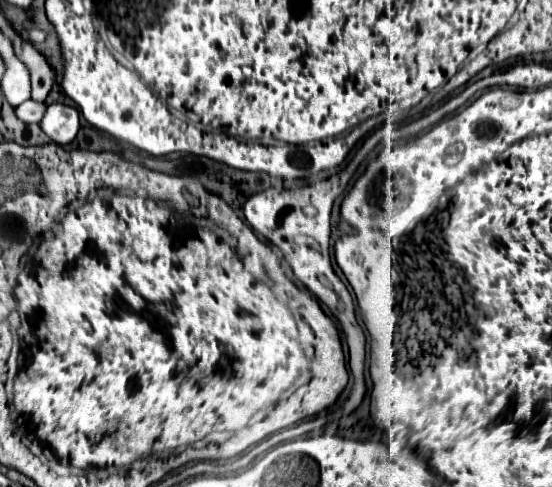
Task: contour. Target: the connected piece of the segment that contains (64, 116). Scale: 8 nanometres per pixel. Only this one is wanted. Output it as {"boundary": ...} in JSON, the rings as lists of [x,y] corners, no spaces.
{"boundary":[[[48,105],[44,119],[40,121],[40,129],[50,137],[50,141],[58,145],[68,145],[74,141],[80,129],[80,115],[70,105]]]}

